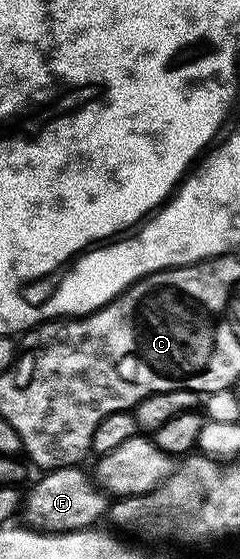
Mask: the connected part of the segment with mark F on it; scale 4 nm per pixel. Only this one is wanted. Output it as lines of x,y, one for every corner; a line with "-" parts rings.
83,467
53,468
22,500
22,520
27,527
46,533
82,532
91,529
100,519
105,519
110,508
110,496
91,475
83,472

